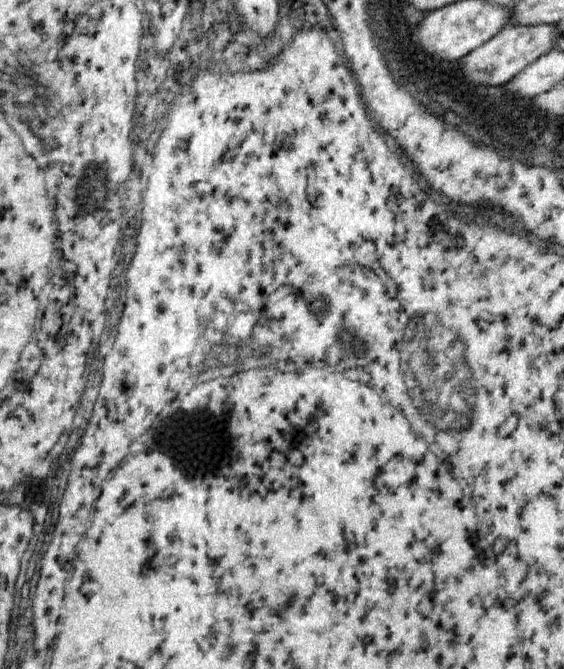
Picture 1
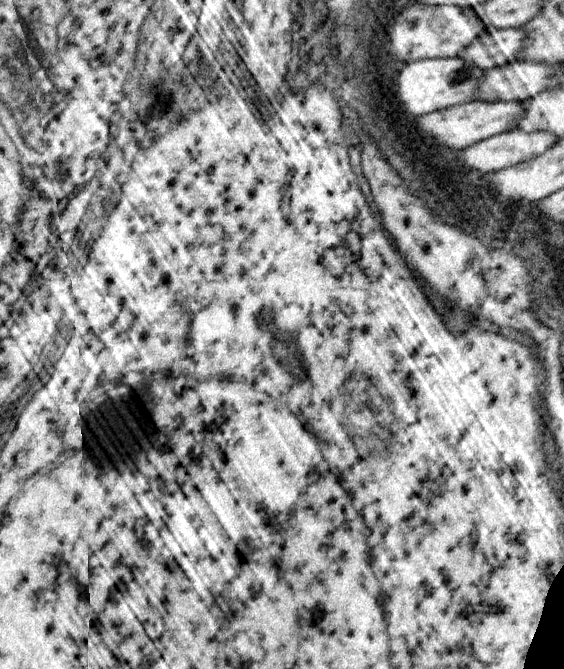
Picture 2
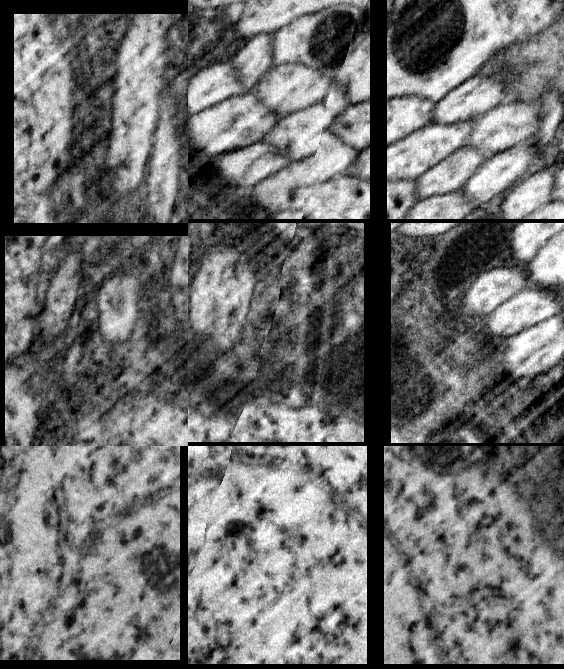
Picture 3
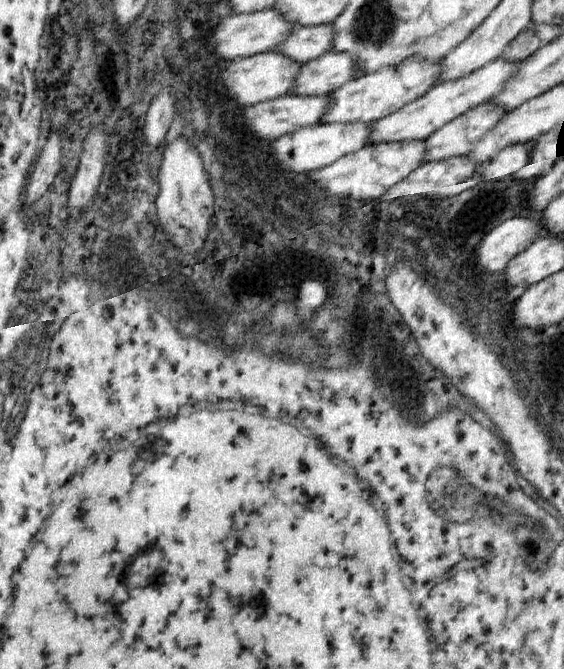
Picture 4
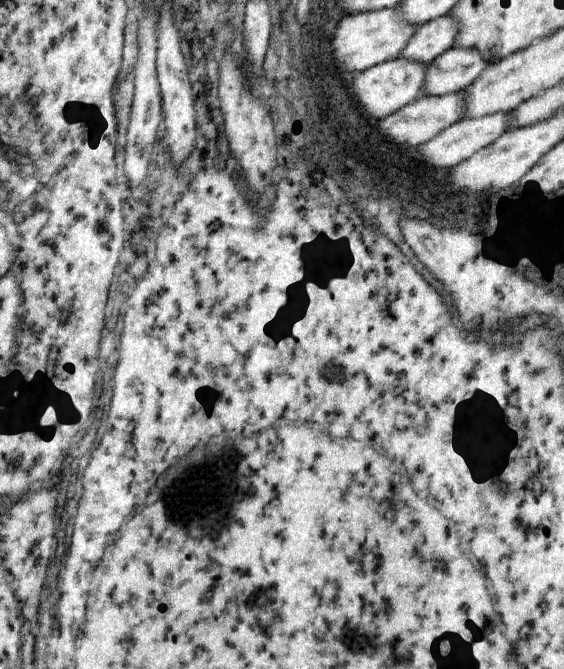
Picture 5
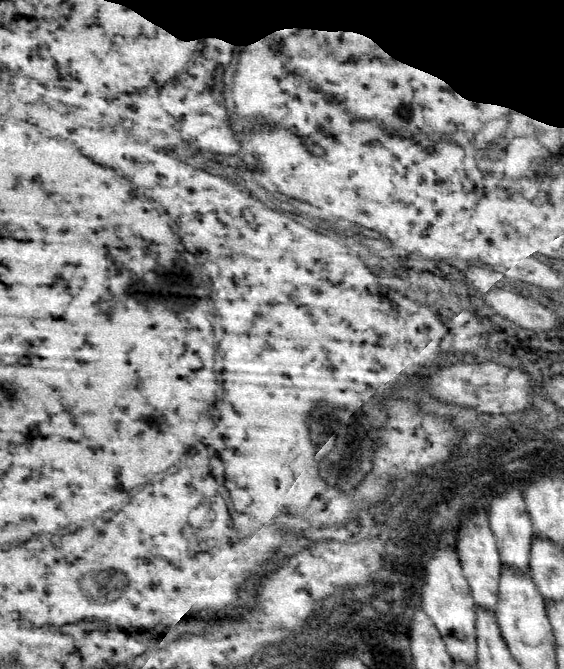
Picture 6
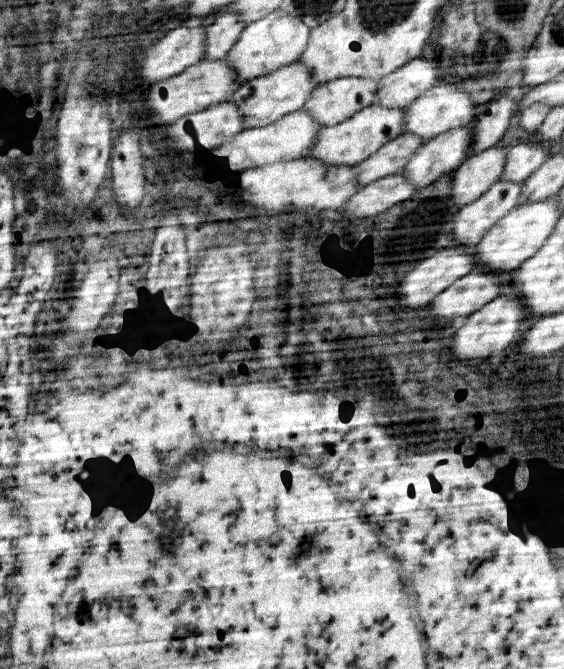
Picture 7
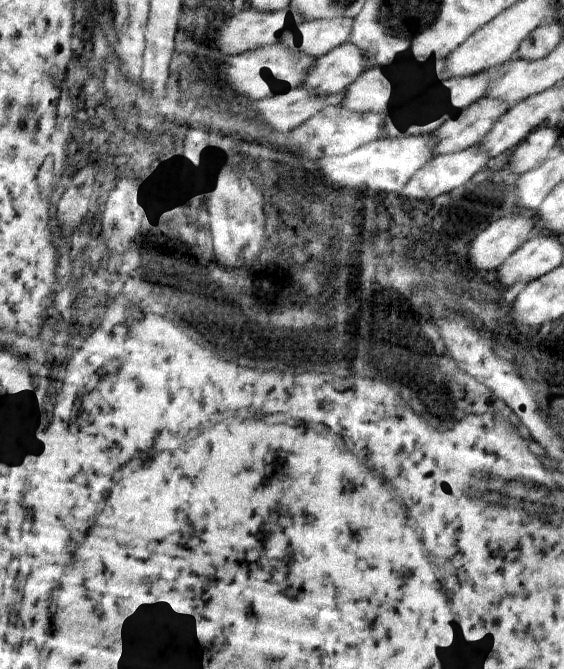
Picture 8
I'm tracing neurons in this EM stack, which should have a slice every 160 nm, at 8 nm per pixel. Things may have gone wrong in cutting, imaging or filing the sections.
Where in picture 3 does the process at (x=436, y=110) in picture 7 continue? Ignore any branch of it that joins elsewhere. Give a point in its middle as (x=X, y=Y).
(x=514, y=122)

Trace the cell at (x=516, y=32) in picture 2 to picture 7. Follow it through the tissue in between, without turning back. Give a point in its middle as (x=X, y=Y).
(x=280, y=40)

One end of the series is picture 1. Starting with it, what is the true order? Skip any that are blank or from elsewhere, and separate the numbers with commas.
1, 2, 5, 6, 4, 8, 3, 7

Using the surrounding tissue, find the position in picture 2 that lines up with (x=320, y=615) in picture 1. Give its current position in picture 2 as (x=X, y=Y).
(x=211, y=624)

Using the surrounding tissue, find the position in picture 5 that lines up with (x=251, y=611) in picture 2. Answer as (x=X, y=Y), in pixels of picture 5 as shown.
(x=378, y=634)

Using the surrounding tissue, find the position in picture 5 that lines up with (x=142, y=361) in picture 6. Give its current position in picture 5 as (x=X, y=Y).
(x=273, y=511)

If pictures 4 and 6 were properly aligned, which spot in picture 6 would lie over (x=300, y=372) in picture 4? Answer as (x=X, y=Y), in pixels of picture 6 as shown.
(x=230, y=452)

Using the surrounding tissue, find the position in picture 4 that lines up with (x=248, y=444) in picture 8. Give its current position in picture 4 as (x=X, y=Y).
(x=212, y=447)

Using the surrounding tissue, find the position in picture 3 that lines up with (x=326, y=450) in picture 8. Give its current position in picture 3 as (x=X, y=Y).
(x=317, y=475)

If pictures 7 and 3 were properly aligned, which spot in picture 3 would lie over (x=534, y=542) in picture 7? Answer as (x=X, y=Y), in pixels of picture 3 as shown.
(x=539, y=575)

